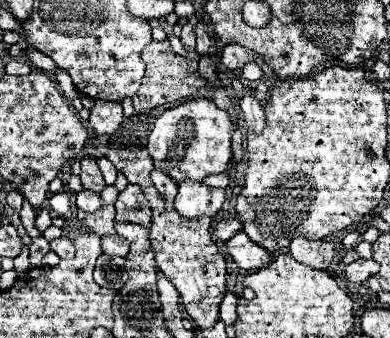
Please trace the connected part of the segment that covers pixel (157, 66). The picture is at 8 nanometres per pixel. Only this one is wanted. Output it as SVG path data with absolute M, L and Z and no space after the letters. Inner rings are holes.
M163 40L163 42L151 42L143 50L143 62L147 64L147 70L145 70L145 76L143 76L139 92L133 96L133 106L135 106L137 112L145 112L145 110L151 110L151 108L161 106L161 104L169 104L169 102L175 102L175 100L189 98L201 86L207 84L199 76L199 72L197 72L197 62L191 60L191 58L185 58L181 54L171 52L167 40Z

